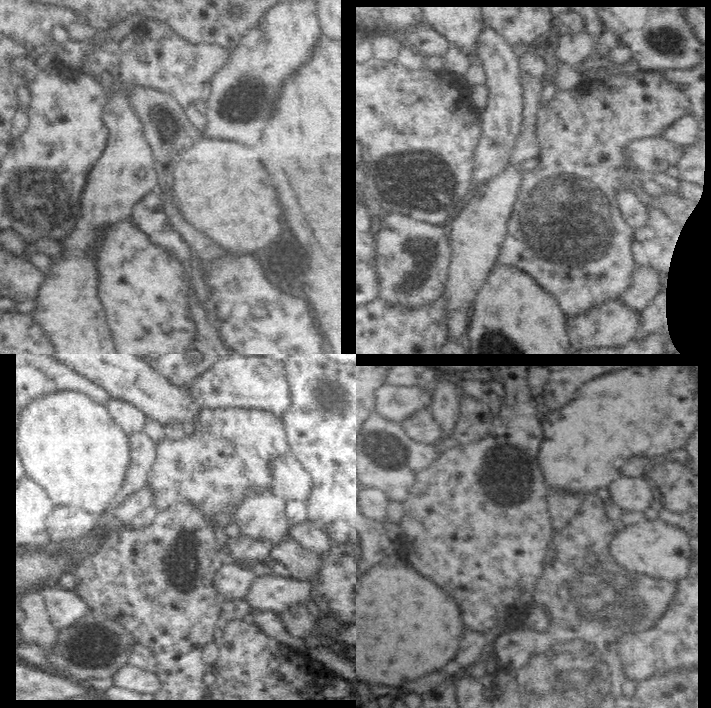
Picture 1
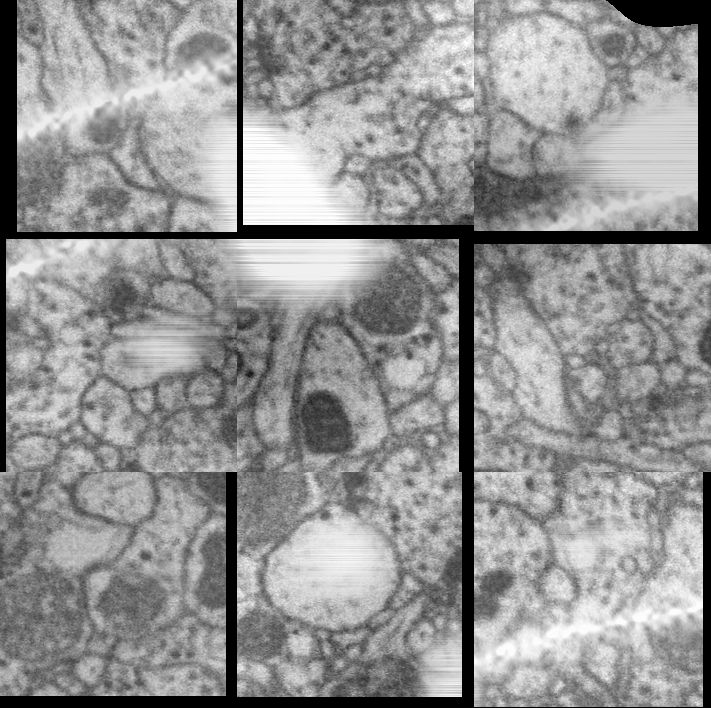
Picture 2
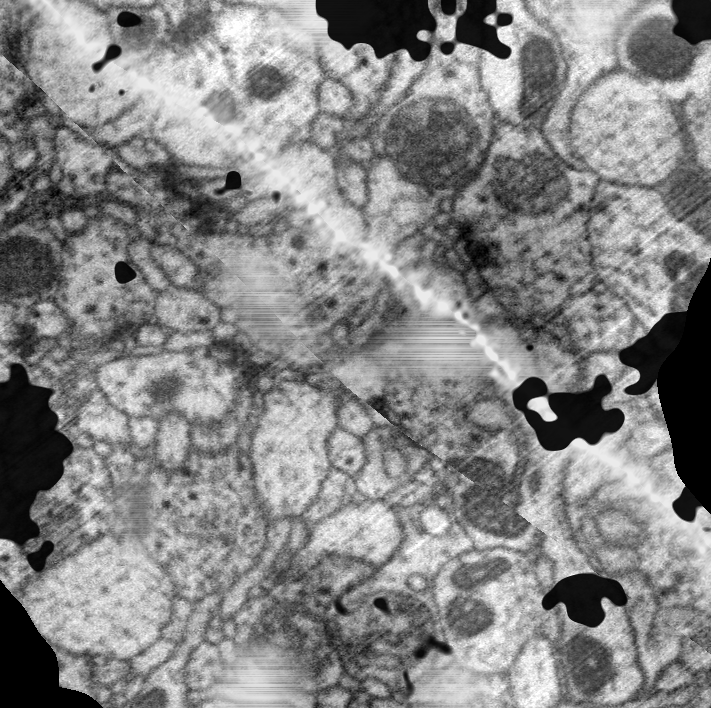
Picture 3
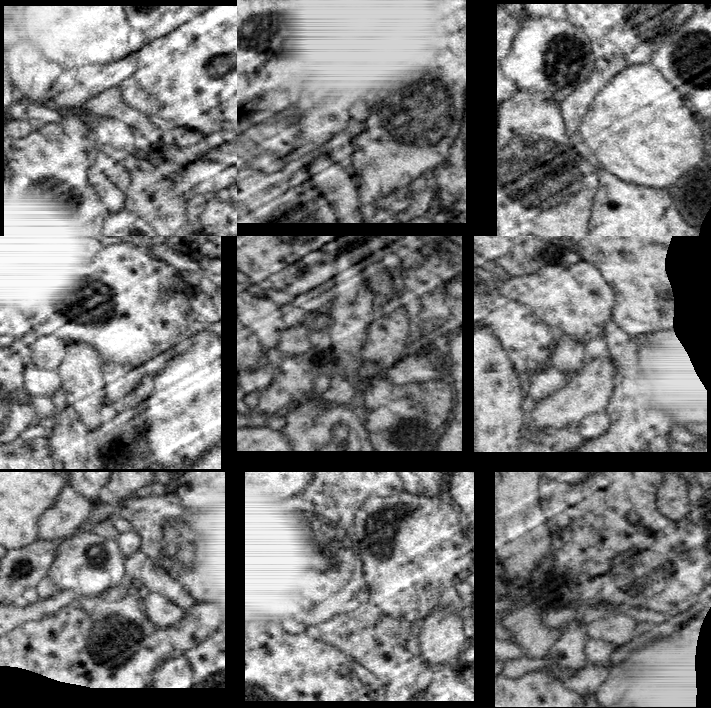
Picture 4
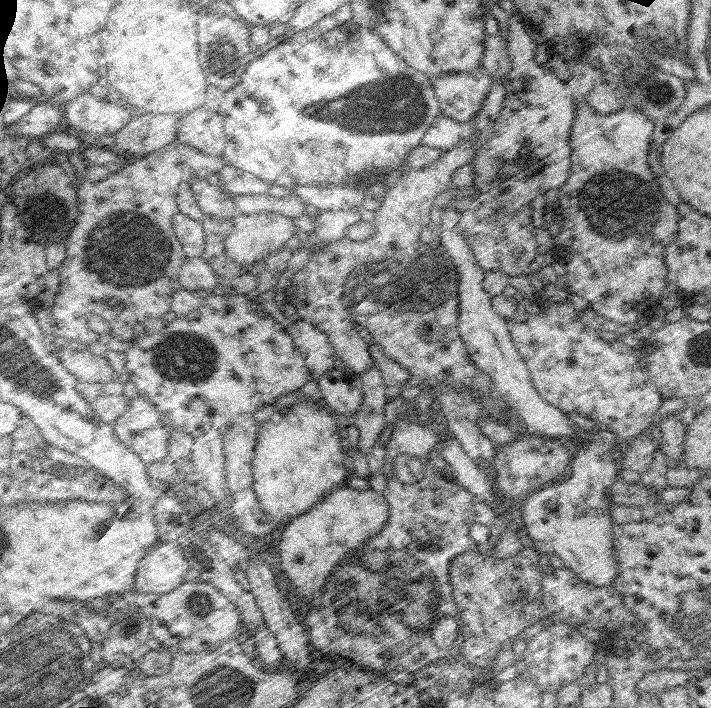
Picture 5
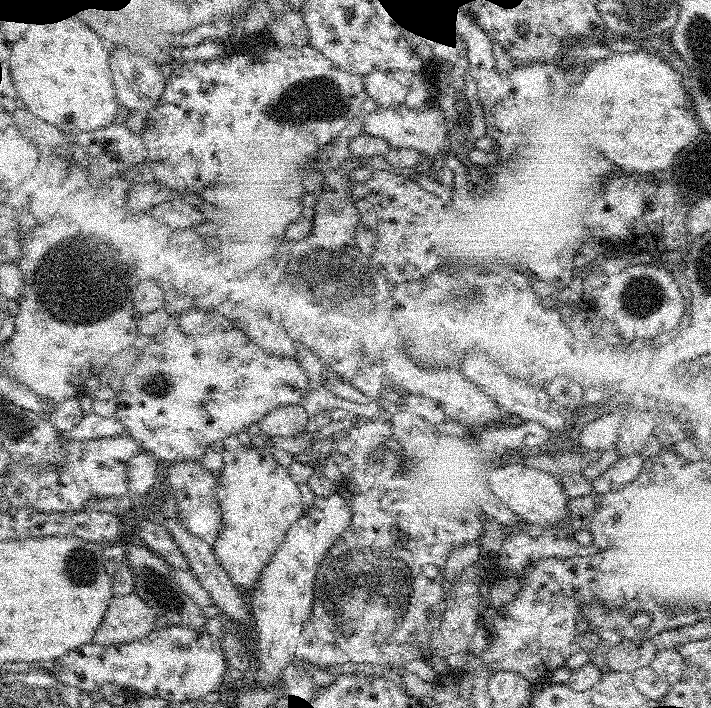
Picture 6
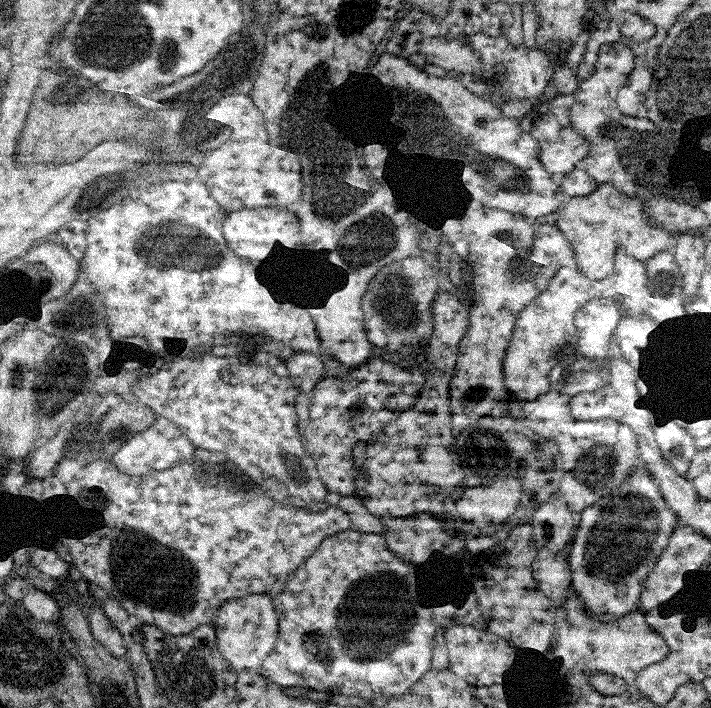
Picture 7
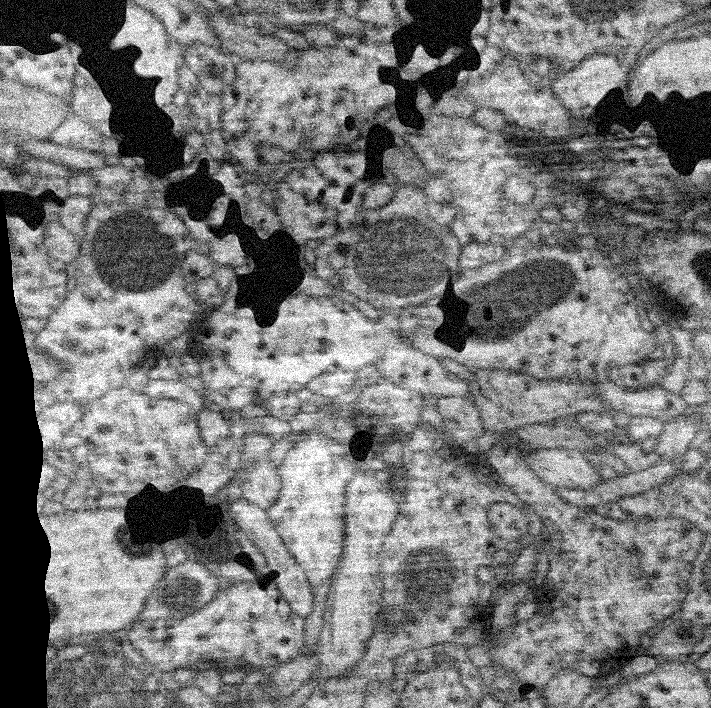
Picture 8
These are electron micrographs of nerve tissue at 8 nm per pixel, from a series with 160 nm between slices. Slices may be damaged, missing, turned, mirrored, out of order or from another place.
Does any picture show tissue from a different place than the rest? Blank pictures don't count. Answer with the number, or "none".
7

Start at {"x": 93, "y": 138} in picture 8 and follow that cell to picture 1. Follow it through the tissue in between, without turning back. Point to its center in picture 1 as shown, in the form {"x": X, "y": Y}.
{"x": 24, "y": 518}

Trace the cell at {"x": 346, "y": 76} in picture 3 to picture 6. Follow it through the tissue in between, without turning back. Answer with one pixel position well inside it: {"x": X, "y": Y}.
{"x": 388, "y": 88}

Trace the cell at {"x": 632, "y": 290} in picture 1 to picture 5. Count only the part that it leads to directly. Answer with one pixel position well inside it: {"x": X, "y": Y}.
{"x": 654, "y": 682}

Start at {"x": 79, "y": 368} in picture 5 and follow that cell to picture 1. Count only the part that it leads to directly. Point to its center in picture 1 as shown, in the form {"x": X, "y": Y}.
{"x": 385, "y": 457}

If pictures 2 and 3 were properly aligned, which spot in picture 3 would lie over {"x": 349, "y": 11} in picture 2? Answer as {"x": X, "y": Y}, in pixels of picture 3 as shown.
{"x": 329, "y": 252}

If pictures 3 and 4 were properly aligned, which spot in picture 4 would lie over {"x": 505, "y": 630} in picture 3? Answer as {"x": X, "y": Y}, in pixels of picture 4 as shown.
{"x": 422, "y": 573}

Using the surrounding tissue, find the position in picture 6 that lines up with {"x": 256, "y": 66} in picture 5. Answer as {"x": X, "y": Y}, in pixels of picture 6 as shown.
{"x": 171, "y": 80}

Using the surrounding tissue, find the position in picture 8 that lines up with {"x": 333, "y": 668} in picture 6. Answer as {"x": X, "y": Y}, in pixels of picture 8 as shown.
{"x": 399, "y": 659}

